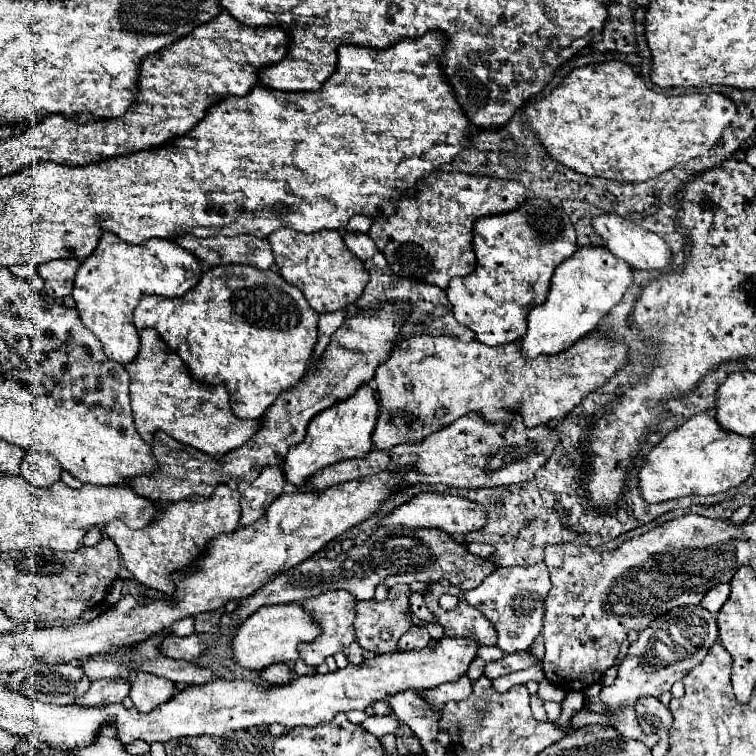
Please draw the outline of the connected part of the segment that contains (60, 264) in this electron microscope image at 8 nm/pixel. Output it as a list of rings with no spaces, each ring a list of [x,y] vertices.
[[[58,259],[38,267],[38,273],[46,281],[46,291],[54,299],[62,299],[72,293],[74,277],[80,267],[78,259]]]

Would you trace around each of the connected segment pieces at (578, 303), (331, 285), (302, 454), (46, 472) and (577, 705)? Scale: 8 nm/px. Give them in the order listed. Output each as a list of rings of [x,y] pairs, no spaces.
[[[606,247],[576,249],[562,265],[554,269],[550,295],[544,305],[532,307],[528,313],[528,331],[522,337],[522,355],[534,359],[538,355],[554,355],[568,349],[580,337],[596,331],[608,311],[620,303],[626,289],[632,285],[632,267]]]
[[[278,229],[268,239],[276,265],[280,267],[280,275],[304,293],[316,313],[342,311],[358,301],[368,283],[368,271],[364,269],[364,263],[348,251],[338,231],[318,231],[306,235],[292,229]]]
[[[362,385],[350,399],[336,403],[334,407],[318,413],[310,421],[306,439],[288,451],[286,461],[282,465],[282,473],[288,483],[292,483],[294,487],[300,487],[316,471],[344,459],[362,459],[372,451],[372,433],[378,419],[378,405],[372,393],[374,391],[368,385]]]
[[[28,451],[22,459],[20,473],[38,487],[48,487],[54,481],[60,481],[62,467],[50,453],[40,451]]]
[[[568,691],[566,693],[566,699],[562,701],[562,713],[560,713],[560,719],[556,721],[556,725],[562,725],[562,727],[568,727],[570,725],[570,719],[574,713],[578,713],[584,705],[584,699],[582,699],[582,693],[576,693],[576,691]]]

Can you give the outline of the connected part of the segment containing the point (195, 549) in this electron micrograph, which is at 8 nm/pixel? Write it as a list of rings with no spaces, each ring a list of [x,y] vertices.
[[[220,485],[208,499],[198,495],[164,507],[158,519],[152,521],[152,525],[148,525],[146,529],[136,531],[122,521],[112,521],[106,525],[106,533],[116,543],[128,571],[136,577],[136,581],[170,597],[174,593],[174,583],[170,581],[170,575],[176,573],[176,569],[186,569],[194,565],[198,557],[206,553],[212,537],[220,533],[234,533],[238,521],[240,493],[230,489],[228,485]]]

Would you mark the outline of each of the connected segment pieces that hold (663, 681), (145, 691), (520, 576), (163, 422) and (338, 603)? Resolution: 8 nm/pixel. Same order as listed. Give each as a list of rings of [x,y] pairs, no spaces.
[[[688,605],[688,607],[676,607],[674,611],[668,611],[666,615],[654,619],[638,637],[636,643],[628,647],[628,655],[618,667],[616,683],[610,687],[604,687],[600,691],[600,699],[610,707],[610,719],[614,721],[614,729],[620,729],[624,737],[632,739],[644,739],[646,735],[640,731],[636,715],[632,711],[632,705],[638,697],[652,695],[660,697],[662,693],[670,691],[670,687],[676,681],[682,681],[694,665],[698,665],[708,649],[718,639],[718,627],[716,617],[708,613],[702,605]]]
[[[136,673],[130,689],[130,699],[140,713],[150,713],[158,705],[166,703],[174,693],[174,683],[168,679],[160,679],[156,675]]]
[[[536,563],[532,567],[496,567],[484,581],[472,591],[466,591],[466,601],[476,607],[498,631],[498,647],[508,655],[530,649],[532,641],[542,629],[544,597],[550,591],[548,567]]]
[[[156,329],[140,331],[140,351],[136,359],[124,369],[130,375],[130,401],[134,423],[140,437],[152,445],[156,431],[168,433],[182,445],[194,447],[216,459],[224,457],[228,451],[244,445],[256,433],[258,419],[240,421],[230,411],[230,401],[224,385],[202,385],[192,381],[188,369],[176,353],[172,353],[156,333]]]
[[[332,591],[332,593],[322,593],[320,597],[312,597],[312,601],[304,601],[304,607],[318,619],[320,627],[322,627],[322,635],[308,643],[308,645],[300,645],[300,657],[308,663],[308,665],[320,665],[324,663],[324,659],[328,655],[336,655],[340,653],[344,647],[348,647],[350,643],[356,641],[356,633],[352,627],[354,615],[356,615],[356,597],[352,597],[352,593],[348,591]]]

